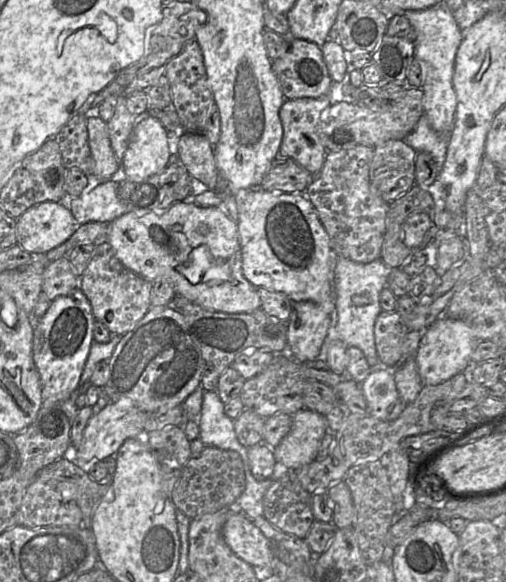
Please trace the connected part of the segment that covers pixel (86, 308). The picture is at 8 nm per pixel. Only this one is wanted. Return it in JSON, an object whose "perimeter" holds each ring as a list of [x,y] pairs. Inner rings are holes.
{"perimeter":[[[77,288],[72,294],[60,296],[51,302],[45,315],[36,323],[33,336],[33,359],[40,374],[42,399],[68,399],[80,382],[91,345],[94,341],[95,317],[92,307]]]}

